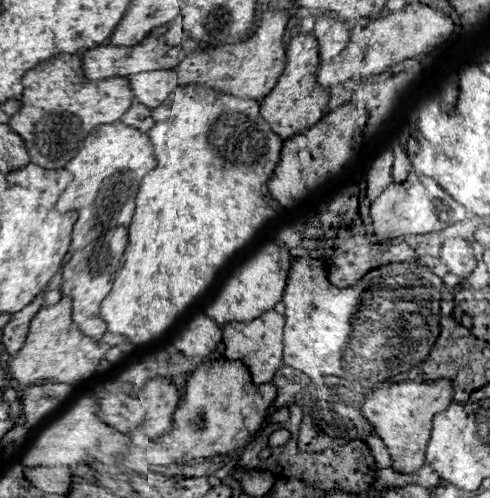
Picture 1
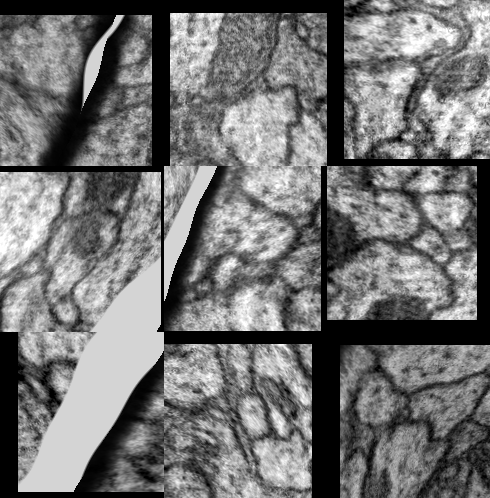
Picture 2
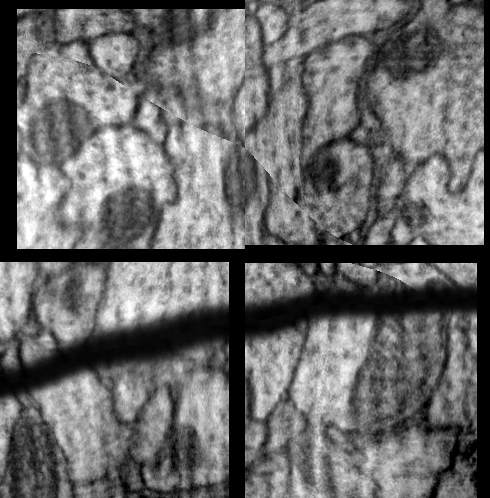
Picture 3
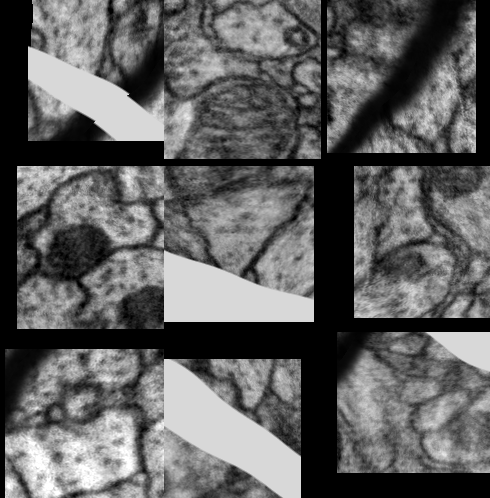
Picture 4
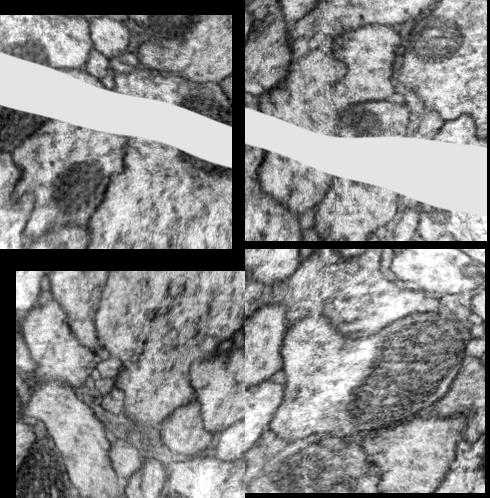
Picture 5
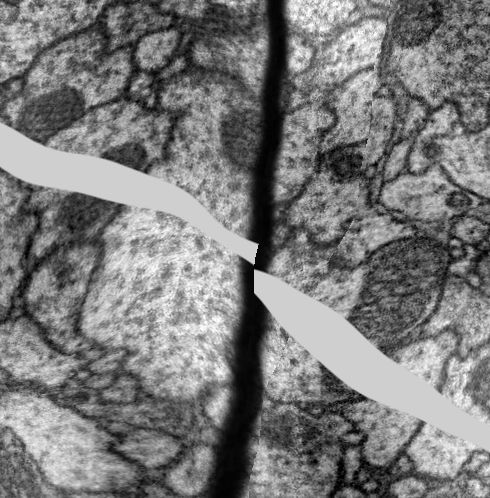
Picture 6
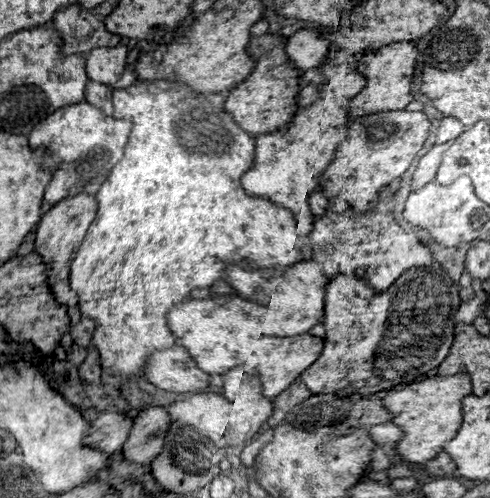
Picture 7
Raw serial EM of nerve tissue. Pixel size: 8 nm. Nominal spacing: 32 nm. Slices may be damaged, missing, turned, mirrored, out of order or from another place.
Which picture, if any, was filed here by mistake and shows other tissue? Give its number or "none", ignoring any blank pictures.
none

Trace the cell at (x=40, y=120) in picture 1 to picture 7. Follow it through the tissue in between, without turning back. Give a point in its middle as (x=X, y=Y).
(x=31, y=75)

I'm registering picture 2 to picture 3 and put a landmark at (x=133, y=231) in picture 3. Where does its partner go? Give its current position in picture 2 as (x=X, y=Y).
(x=115, y=187)

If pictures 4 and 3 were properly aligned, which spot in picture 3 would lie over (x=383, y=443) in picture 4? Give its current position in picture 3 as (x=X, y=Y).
(x=103, y=479)

